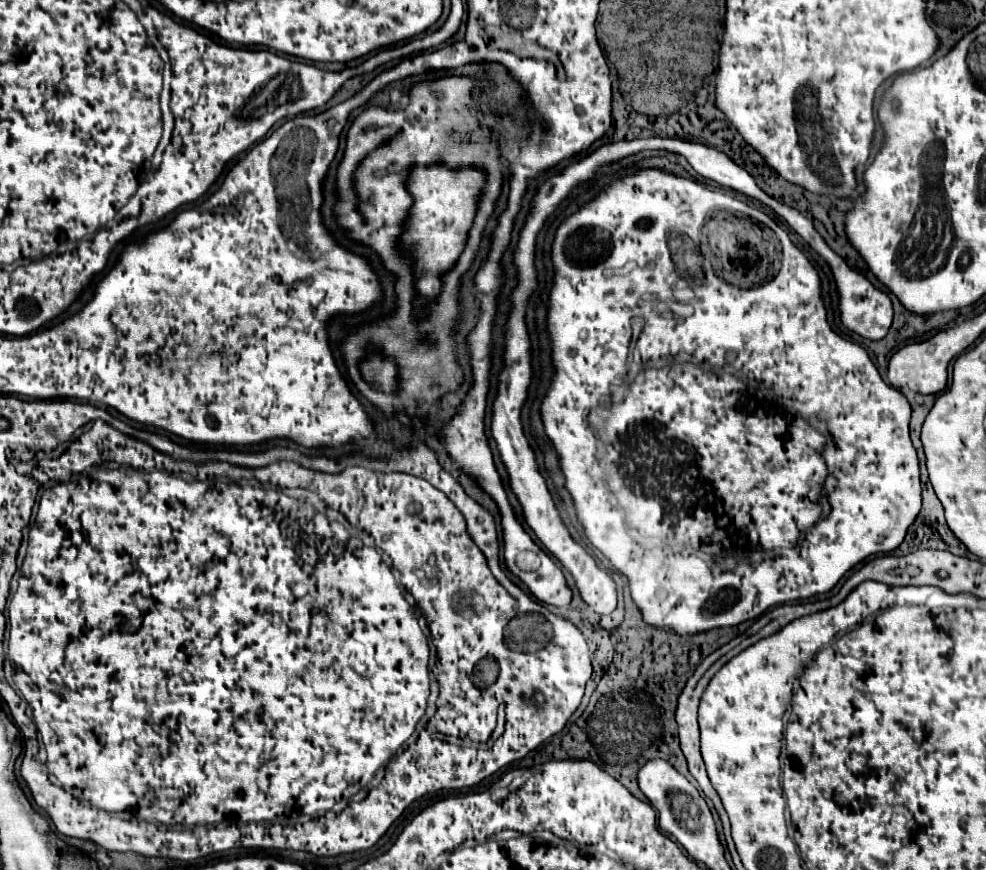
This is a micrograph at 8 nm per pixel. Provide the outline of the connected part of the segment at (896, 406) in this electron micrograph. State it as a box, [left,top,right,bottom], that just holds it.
[542,169,922,635]

